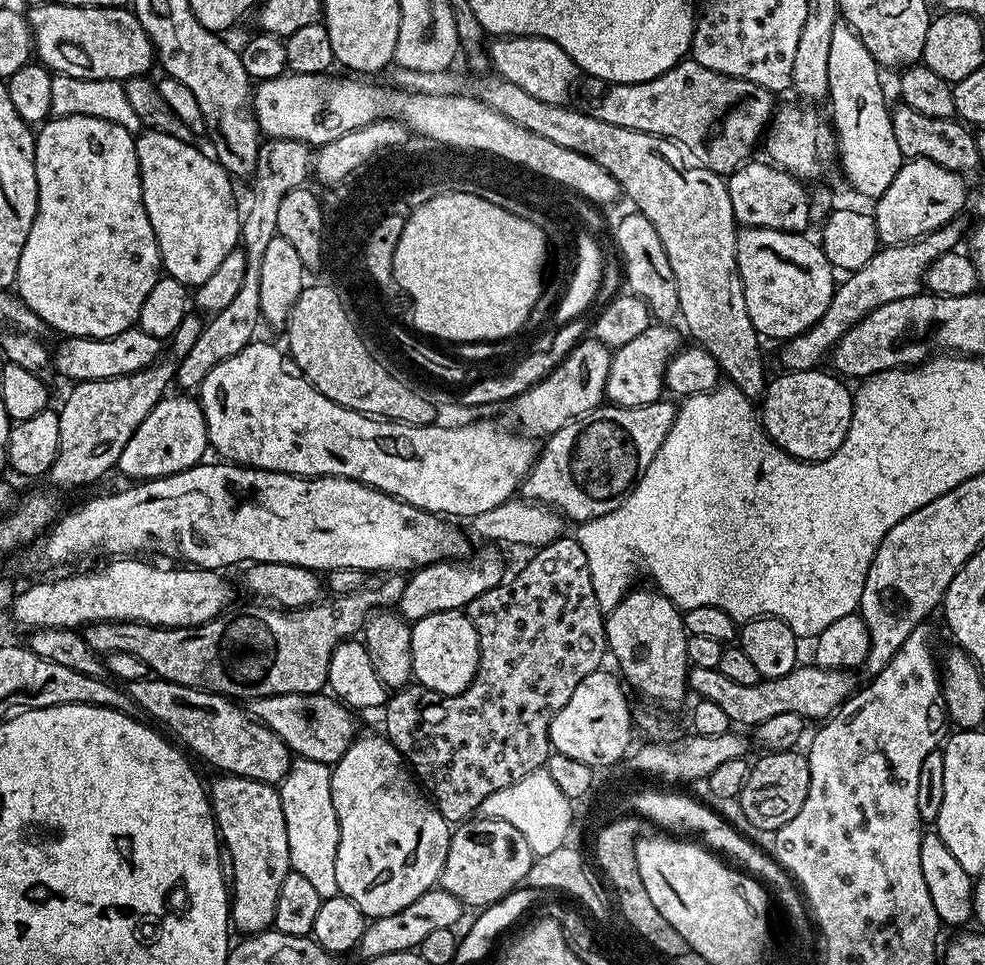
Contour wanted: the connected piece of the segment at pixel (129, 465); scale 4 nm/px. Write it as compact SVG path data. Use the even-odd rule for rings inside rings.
M180 394L184 396L165 395L142 418L142 426L126 442L126 450L122 450L118 472L129 476L129 481L143 482L156 480L159 476L178 474L187 468L193 468L205 459L204 451L209 451L208 431L206 430L206 418L202 414L202 406L199 399L192 394Z

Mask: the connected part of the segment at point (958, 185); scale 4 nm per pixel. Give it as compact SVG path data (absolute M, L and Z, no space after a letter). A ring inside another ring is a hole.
M905 159L898 174L894 174L894 182L874 200L879 243L884 246L905 244L953 223L968 200L968 184L964 180L967 179L961 173L946 169L938 162Z

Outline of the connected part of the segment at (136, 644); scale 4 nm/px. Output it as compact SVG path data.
M388 574L383 577L380 588L366 586L360 592L351 592L349 596L338 596L335 598L325 599L318 604L311 604L309 608L298 608L295 610L277 610L272 606L260 606L264 608L239 608L233 607L231 610L225 610L219 616L215 616L210 622L199 624L196 628L155 628L149 624L126 623L124 620L107 620L97 624L89 624L83 629L82 635L90 650L101 654L122 651L123 653L132 654L135 658L141 659L149 667L152 674L160 677L161 680L169 680L182 686L197 688L203 692L217 692L219 696L226 696L236 702L247 702L254 698L266 698L274 694L310 694L311 692L323 693L328 683L330 674L330 658L334 650L343 640L353 639L363 629L364 623L369 620L372 613L377 610L392 610L399 605L402 598L402 590L406 590L406 579L400 574Z

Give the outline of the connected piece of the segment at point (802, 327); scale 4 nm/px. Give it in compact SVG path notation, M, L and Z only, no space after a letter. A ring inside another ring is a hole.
M741 227L736 234L736 261L750 322L761 337L783 342L813 328L836 293L837 277L821 245L799 232Z

